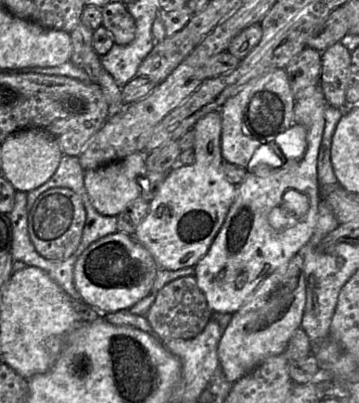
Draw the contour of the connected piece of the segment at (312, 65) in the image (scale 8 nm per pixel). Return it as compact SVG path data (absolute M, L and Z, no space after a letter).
M306 47L285 68L295 100L303 97L307 87L320 83L322 52Z

